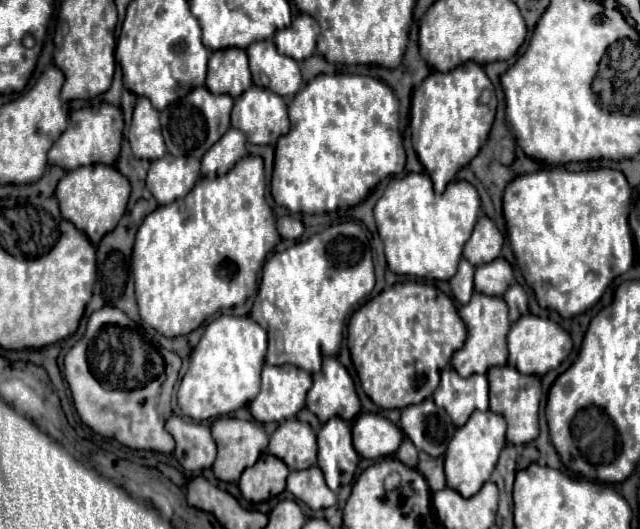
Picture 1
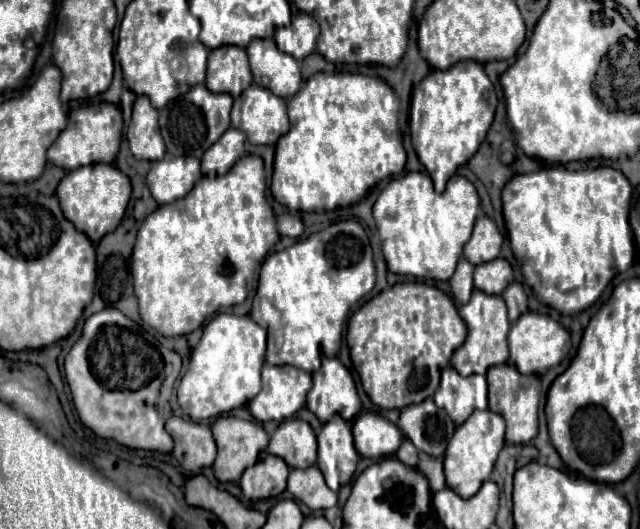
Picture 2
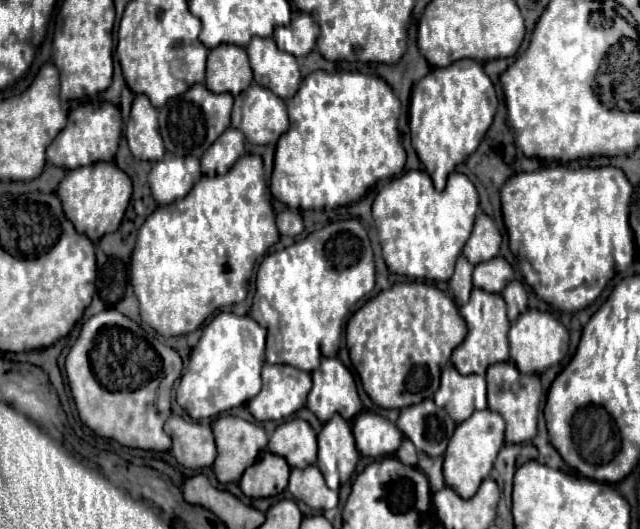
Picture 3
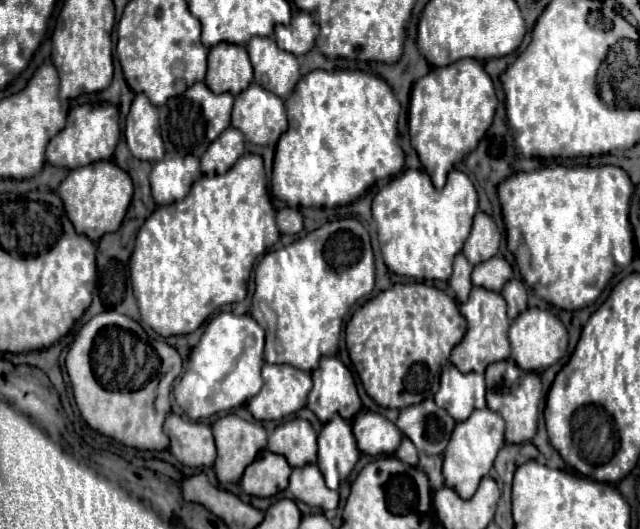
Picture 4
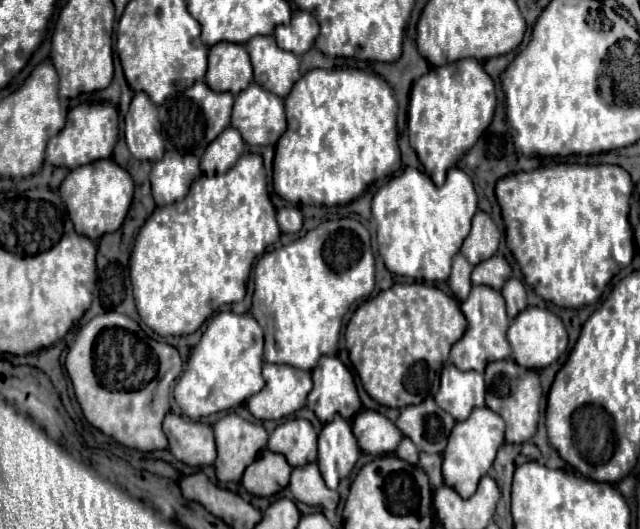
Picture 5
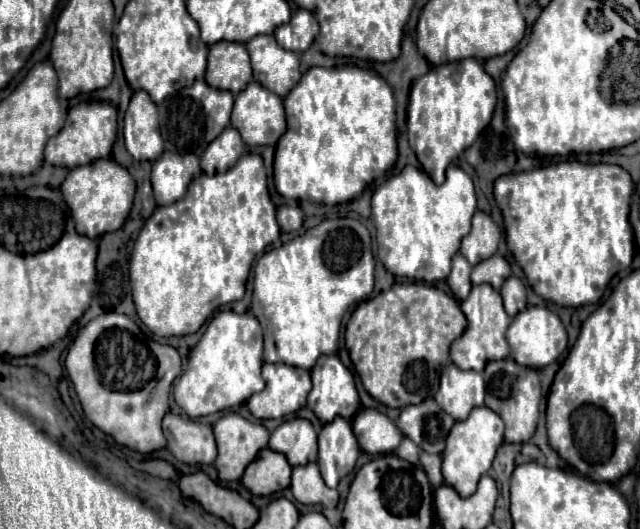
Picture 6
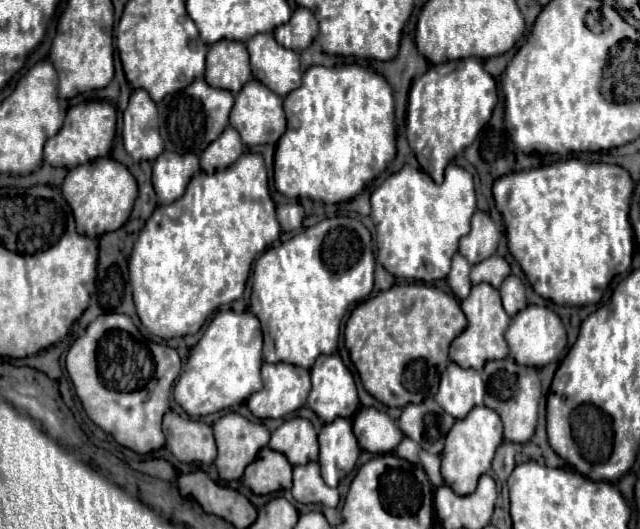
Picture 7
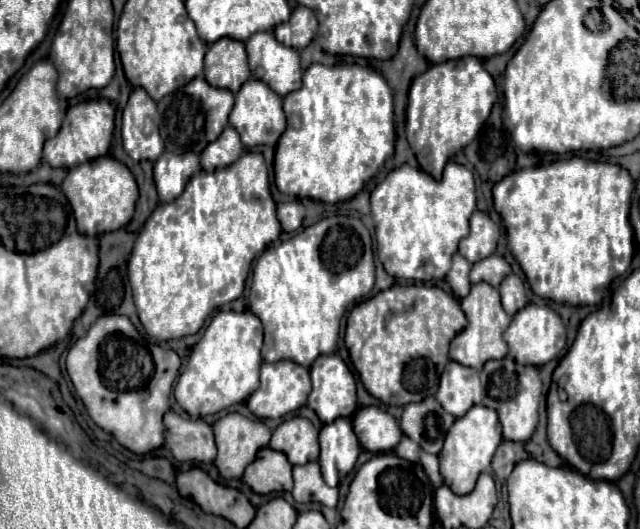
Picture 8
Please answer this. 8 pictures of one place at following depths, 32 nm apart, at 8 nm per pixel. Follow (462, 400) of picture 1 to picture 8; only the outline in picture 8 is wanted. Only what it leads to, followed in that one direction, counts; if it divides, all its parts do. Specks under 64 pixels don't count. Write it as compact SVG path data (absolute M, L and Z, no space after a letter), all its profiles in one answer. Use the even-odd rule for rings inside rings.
M450 362L440 380L436 400L440 400L446 412L452 412L452 416L460 418L472 404L480 402L480 392L478 372L458 362Z

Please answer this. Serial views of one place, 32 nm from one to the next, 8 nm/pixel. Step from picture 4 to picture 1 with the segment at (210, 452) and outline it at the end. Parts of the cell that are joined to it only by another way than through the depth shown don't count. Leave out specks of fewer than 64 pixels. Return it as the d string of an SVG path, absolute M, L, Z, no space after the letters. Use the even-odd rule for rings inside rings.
M172 416L166 422L166 430L176 440L174 456L184 470L196 472L214 464L216 444L212 440L208 424L186 422L180 416Z

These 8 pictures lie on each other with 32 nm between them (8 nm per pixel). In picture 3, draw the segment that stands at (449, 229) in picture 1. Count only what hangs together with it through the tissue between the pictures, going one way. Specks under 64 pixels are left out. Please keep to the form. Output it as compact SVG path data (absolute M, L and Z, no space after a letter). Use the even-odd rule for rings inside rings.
M408 170L400 178L390 180L372 204L372 216L388 270L421 281L448 280L472 232L476 210L478 192L468 176L460 172L448 176L444 192L436 192L430 176L422 170Z

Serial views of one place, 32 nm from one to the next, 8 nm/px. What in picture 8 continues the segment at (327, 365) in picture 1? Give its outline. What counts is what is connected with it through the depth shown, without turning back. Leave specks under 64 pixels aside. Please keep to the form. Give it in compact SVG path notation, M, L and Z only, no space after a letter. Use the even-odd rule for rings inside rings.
M338 354L318 356L310 368L312 392L308 406L328 424L340 416L352 416L358 410L356 382L348 366Z

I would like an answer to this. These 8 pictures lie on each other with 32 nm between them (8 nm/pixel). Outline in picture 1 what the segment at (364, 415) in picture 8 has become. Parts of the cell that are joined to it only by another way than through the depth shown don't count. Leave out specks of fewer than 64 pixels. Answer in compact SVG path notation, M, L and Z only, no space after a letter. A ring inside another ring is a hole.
M360 414L352 422L352 442L360 456L382 458L396 452L402 444L402 430L378 414Z

